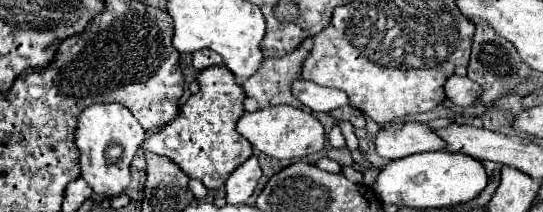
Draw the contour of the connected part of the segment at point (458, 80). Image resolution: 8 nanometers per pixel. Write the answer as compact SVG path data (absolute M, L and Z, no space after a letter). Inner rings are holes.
M454 74L446 82L446 96L452 104L470 106L480 98L480 86L476 82L472 82L470 78L462 78L462 76Z

